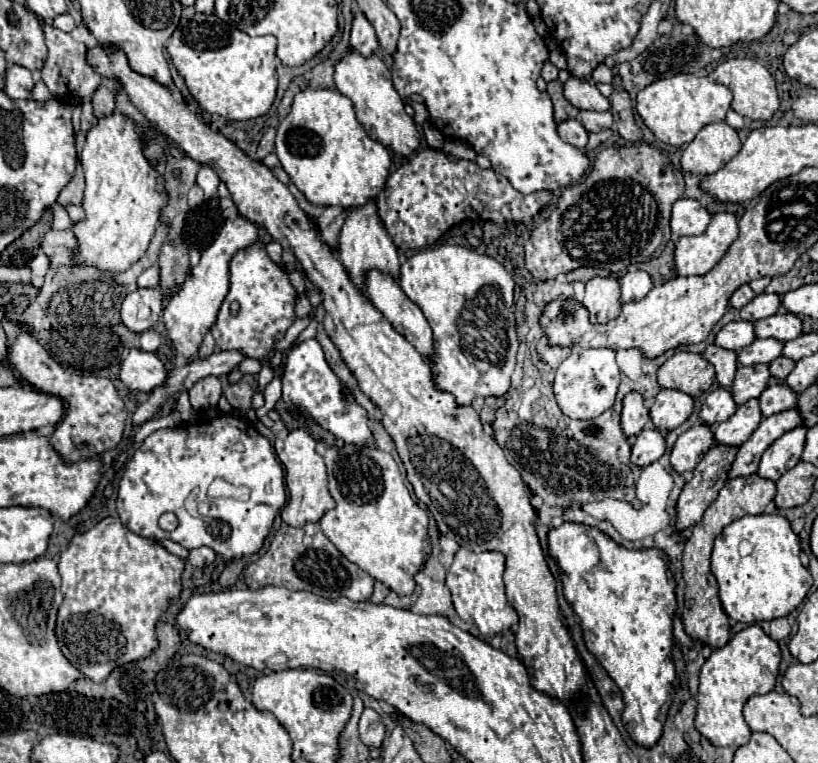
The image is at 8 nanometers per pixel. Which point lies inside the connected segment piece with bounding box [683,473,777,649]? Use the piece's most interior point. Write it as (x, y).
(704, 618)

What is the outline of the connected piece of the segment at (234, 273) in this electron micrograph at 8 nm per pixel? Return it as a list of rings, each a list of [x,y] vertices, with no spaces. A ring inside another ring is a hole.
[[[255,243],[247,249],[241,249],[231,259],[231,287],[219,309],[217,321],[211,327],[217,347],[221,351],[241,351],[245,357],[257,359],[261,365],[269,365],[271,369],[279,369],[283,355],[271,355],[275,343],[285,335],[285,331],[297,319],[295,315],[295,289],[287,277],[287,273],[269,259],[263,245]],[[237,301],[239,311],[233,315],[229,305]]]

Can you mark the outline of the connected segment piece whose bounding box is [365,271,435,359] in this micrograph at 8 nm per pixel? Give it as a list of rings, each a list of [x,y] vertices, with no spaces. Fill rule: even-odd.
[[[369,271],[365,293],[367,293],[369,301],[389,319],[389,323],[393,325],[393,329],[395,329],[397,333],[401,333],[423,357],[427,357],[427,359],[433,359],[433,357],[435,357],[433,331],[431,331],[431,327],[429,327],[429,321],[425,319],[423,311],[401,291],[399,283],[397,283],[393,277],[383,275],[383,273],[379,273],[379,271]]]

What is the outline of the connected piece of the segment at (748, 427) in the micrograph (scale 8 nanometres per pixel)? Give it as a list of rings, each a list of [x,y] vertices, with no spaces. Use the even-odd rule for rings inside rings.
[[[749,399],[747,403],[739,405],[737,411],[723,423],[719,423],[713,429],[715,443],[723,445],[743,445],[751,433],[759,427],[761,423],[761,407],[759,399]]]

